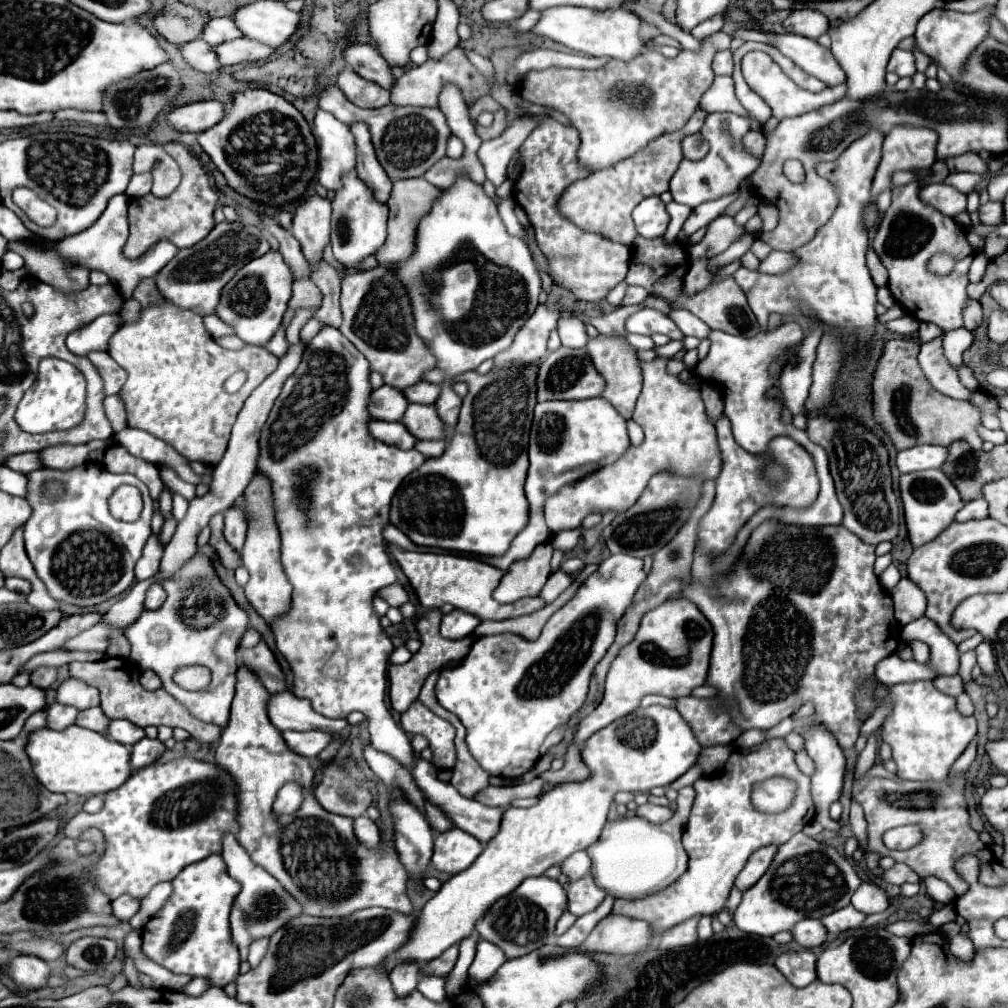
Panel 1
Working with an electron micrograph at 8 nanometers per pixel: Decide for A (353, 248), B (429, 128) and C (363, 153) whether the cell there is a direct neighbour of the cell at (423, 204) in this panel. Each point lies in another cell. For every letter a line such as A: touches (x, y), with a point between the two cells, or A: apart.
A: touches (386, 227)
B: touches (407, 178)
C: touches (390, 191)

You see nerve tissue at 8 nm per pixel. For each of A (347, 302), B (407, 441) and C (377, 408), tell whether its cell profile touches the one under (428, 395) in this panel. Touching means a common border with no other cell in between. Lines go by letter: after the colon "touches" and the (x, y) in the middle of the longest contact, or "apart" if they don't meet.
A: touches (412, 385)
B: apart
C: touches (404, 396)

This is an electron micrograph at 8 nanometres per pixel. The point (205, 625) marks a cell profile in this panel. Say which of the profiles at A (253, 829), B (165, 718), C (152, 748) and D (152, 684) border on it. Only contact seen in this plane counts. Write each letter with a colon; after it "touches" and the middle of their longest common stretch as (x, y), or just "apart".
A: touches (233, 697)
B: touches (189, 711)
C: apart
D: touches (155, 674)

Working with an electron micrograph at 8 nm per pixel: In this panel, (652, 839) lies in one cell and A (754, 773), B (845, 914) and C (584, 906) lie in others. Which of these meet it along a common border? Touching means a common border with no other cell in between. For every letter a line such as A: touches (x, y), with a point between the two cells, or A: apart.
A: touches (683, 848)
B: apart
C: touches (596, 884)

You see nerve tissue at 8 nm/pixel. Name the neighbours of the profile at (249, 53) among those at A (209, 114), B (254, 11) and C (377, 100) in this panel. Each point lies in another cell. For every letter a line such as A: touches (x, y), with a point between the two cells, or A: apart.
A: apart
B: touches (257, 40)
C: apart

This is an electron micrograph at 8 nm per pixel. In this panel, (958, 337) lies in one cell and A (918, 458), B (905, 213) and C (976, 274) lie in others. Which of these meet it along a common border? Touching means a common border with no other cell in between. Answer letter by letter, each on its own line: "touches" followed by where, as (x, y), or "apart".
A: apart
B: touches (953, 328)
C: apart

